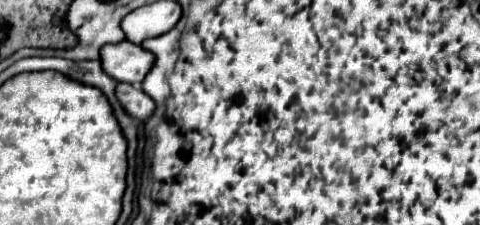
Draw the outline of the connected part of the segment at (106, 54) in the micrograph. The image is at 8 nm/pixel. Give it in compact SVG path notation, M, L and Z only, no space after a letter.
M121 41L115 45L105 45L101 49L101 65L105 73L109 73L109 77L115 77L119 83L141 83L155 65L155 55L141 45Z

